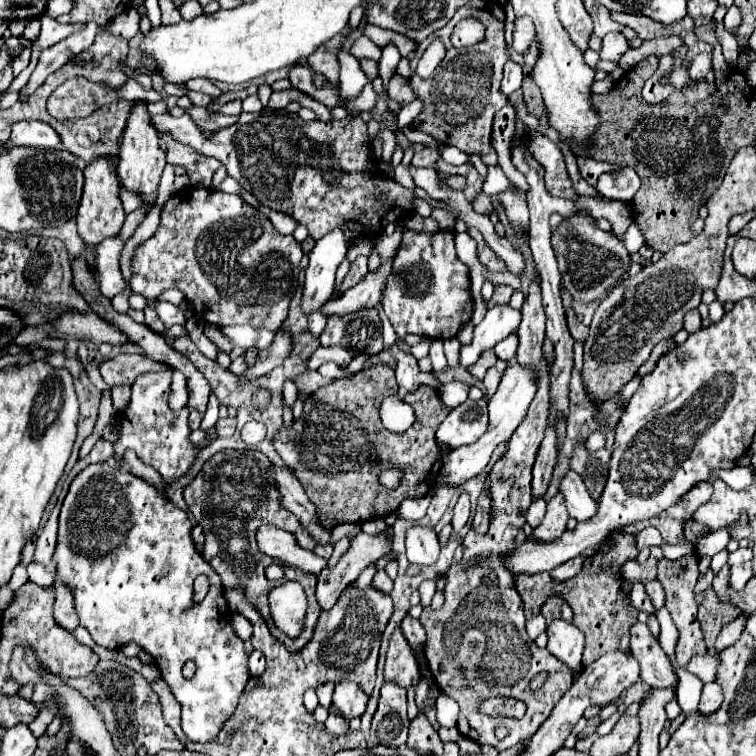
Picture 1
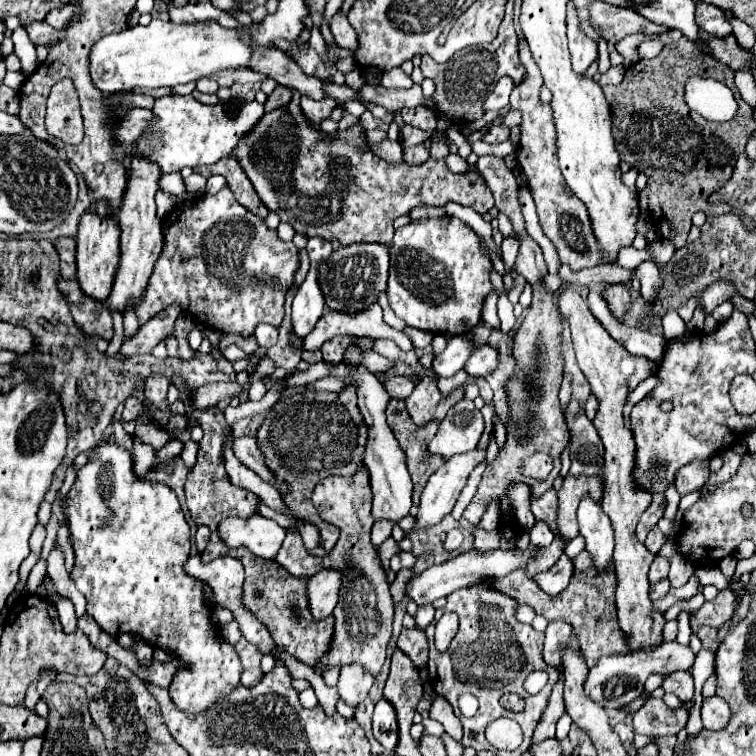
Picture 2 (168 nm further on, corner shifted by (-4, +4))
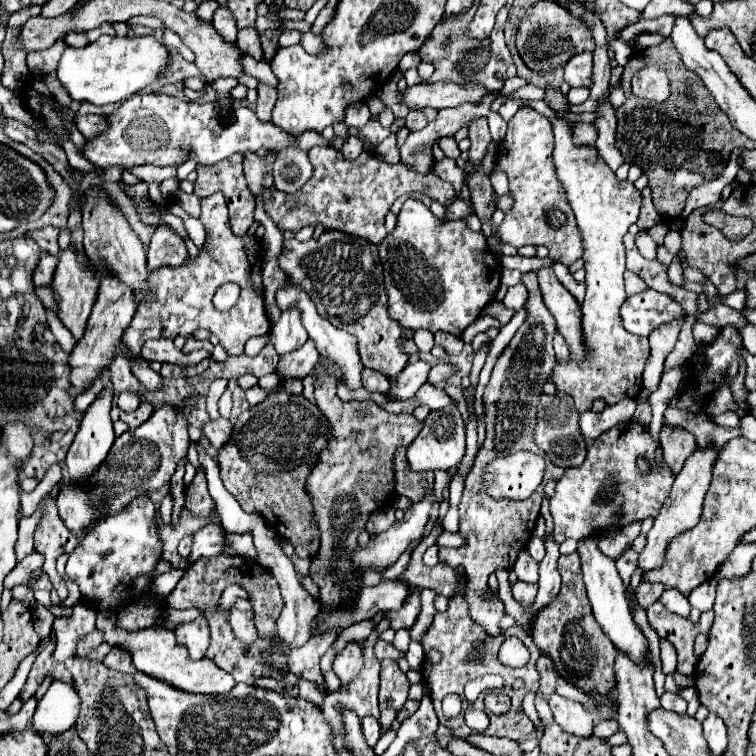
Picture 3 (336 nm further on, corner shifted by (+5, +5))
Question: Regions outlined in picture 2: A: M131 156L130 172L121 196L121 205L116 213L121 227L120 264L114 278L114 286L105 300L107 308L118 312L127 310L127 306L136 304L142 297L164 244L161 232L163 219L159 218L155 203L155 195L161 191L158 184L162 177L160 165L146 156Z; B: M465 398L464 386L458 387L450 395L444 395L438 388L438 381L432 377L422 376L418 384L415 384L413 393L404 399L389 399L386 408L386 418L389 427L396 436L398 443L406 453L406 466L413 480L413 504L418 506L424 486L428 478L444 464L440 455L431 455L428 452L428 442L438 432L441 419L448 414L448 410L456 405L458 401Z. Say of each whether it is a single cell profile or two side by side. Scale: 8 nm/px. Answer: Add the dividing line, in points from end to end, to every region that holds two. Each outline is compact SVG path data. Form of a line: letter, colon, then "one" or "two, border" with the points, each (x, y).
A: one
B: two, border (405, 400), (407, 413), (417, 424), (421, 425), (433, 419), (440, 420)

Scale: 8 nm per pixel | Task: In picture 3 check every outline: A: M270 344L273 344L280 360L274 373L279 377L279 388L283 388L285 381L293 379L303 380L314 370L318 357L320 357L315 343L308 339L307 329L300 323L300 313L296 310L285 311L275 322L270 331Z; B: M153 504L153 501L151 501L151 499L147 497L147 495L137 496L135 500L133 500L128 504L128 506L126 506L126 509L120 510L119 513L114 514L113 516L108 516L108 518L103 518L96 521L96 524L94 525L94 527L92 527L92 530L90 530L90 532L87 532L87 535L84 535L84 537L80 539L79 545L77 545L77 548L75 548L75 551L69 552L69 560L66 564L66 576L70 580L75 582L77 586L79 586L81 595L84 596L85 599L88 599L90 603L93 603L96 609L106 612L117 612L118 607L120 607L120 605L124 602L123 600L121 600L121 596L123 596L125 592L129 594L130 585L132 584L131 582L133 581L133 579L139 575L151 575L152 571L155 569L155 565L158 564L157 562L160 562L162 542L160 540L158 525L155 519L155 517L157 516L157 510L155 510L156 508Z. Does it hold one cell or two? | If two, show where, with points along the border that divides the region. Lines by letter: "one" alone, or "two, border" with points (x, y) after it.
A: two, border (308, 341), (296, 350), (283, 354), (280, 357)
B: one

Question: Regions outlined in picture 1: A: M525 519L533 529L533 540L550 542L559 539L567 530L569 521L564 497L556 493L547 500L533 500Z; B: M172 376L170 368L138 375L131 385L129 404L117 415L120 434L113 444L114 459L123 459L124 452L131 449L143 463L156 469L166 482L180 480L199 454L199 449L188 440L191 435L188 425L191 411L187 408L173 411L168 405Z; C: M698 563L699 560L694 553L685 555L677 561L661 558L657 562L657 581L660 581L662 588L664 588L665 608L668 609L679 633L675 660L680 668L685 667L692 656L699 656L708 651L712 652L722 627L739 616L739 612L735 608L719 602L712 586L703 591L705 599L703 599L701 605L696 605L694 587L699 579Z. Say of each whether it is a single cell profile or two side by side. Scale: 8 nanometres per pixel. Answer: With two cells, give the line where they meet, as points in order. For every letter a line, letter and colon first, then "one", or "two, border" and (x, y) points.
A: two, border (547, 500), (543, 519), (533, 529)
B: one
C: two, border (698, 606), (696, 619), (708, 650)

